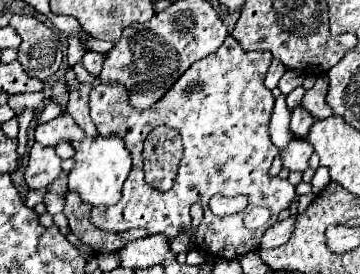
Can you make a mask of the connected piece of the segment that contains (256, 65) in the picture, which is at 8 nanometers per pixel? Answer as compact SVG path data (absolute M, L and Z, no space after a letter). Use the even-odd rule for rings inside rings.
M227 36L227 40L221 44L221 48L217 52L213 52L211 56L205 56L203 60L195 62L191 68L187 68L187 72L175 82L175 86L167 92L167 96L163 96L163 100L151 108L151 112L135 112L133 108L129 108L127 104L127 90L113 86L113 84L99 84L91 90L91 100L89 100L89 108L91 108L91 120L97 126L97 132L101 136L111 136L117 134L123 142L125 148L131 152L133 156L133 168L125 180L123 186L123 196L117 204L113 206L105 206L105 208L93 208L91 212L91 220L99 230L107 230L107 232L125 232L131 228L145 228L149 234L163 234L167 240L173 240L177 236L183 234L191 234L193 236L193 246L205 254L205 256L213 256L213 258L239 258L251 250L259 248L261 236L263 232L273 226L277 222L279 212L289 210L291 202L299 198L299 194L295 192L295 186L289 180L281 180L271 178L267 174L267 170L271 168L273 158L277 156L277 148L273 146L273 142L269 140L269 120L271 120L271 112L273 112L273 104L275 98L271 94L269 88L265 88L263 84L263 76L271 64L271 52L245 52L239 42L235 42L233 36ZM159 124L167 124L173 130L177 130L183 138L183 158L179 164L179 172L175 178L175 184L169 192L157 192L155 188L151 188L145 178L143 178L143 162L141 162L141 150L143 150L143 142L147 138L147 134L157 128ZM221 194L221 196L237 196L243 194L249 198L249 206L241 212L241 214L233 214L233 216L213 216L213 212L209 210L209 200L211 196ZM193 202L199 202L205 210L205 216L199 224L197 230L191 228L191 216L189 216L189 208ZM251 208L269 208L271 210L271 218L265 226L257 228L257 230L249 230L243 224L245 214Z

